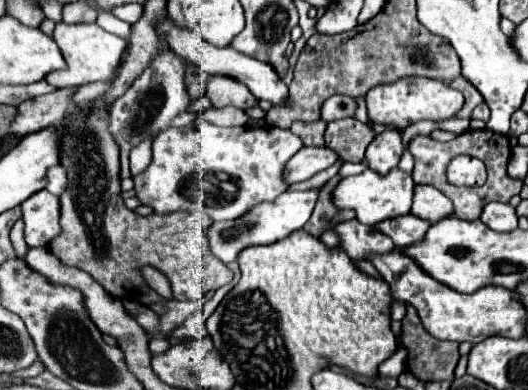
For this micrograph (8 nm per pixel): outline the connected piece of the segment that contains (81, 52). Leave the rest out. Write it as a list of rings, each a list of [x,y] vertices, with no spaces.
[[[59,22],[53,32],[53,40],[59,46],[67,68],[55,70],[45,76],[45,80],[55,88],[73,88],[91,82],[109,82],[115,76],[115,70],[121,62],[121,56],[127,48],[127,42],[121,36],[105,32],[97,24],[65,24]]]

